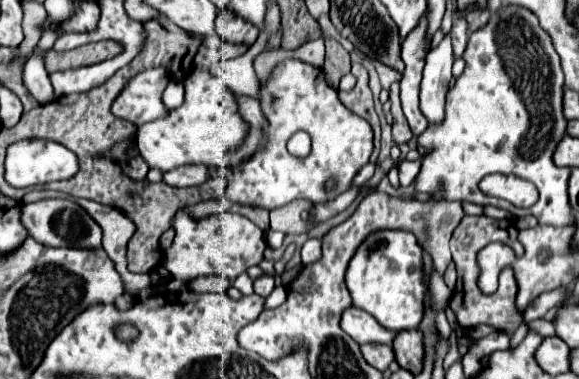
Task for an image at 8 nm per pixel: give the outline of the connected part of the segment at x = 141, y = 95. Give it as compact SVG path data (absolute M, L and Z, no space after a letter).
M148 69L138 73L116 97L112 113L132 123L148 123L158 117L166 117L168 109L162 101L162 93L168 83L170 77L164 69Z

